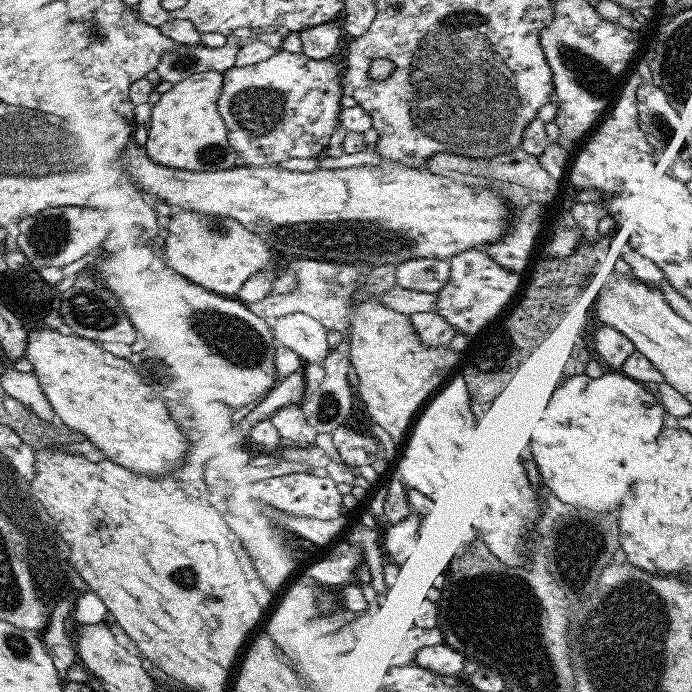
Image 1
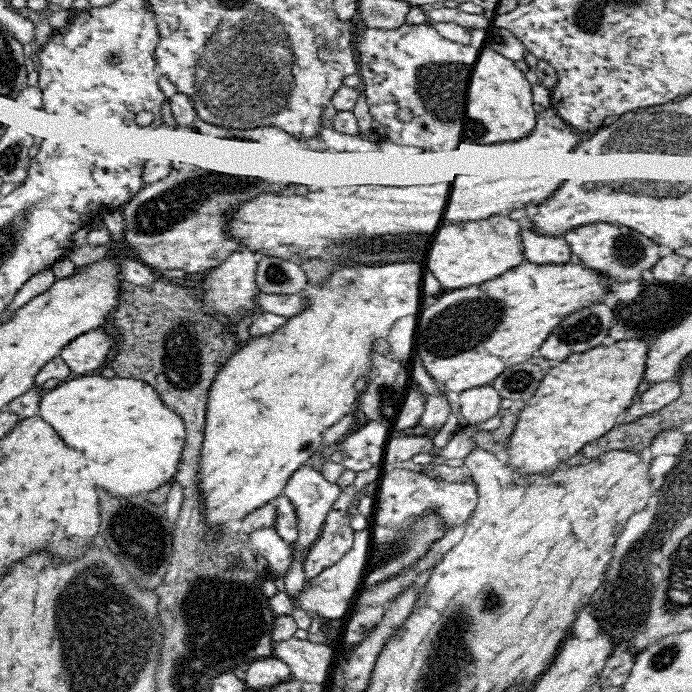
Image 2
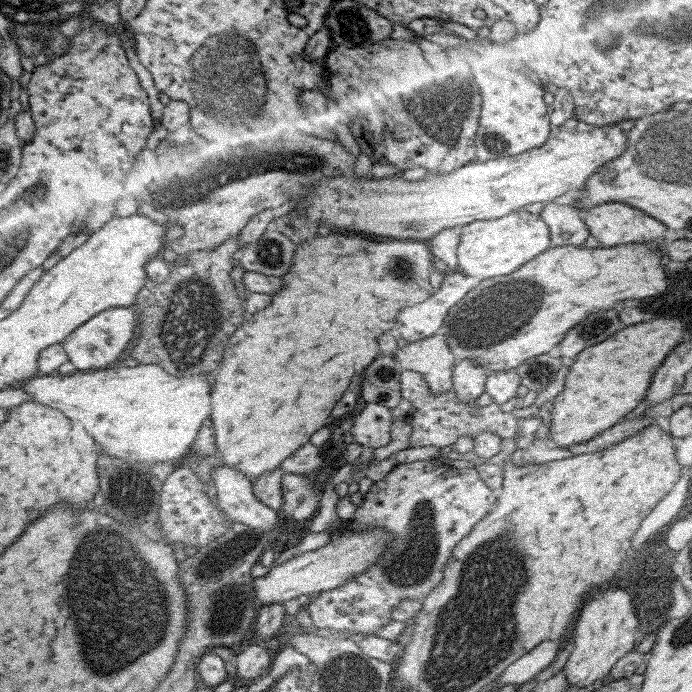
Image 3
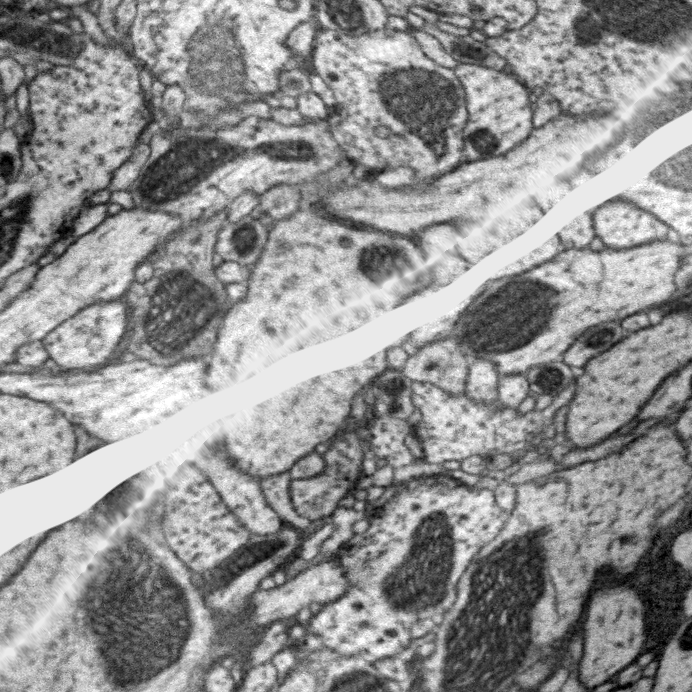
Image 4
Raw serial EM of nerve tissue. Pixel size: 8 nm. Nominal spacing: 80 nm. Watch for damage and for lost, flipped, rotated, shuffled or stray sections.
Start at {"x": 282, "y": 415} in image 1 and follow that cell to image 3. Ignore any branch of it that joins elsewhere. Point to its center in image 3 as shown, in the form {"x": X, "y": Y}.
{"x": 431, "y": 357}

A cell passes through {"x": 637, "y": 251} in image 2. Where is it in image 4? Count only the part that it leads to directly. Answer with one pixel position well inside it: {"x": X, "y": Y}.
{"x": 618, "y": 225}

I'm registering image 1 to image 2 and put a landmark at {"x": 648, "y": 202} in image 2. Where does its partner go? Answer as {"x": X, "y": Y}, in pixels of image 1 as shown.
{"x": 27, "y": 182}

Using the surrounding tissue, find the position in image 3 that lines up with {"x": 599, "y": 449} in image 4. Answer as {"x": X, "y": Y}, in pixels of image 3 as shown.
{"x": 592, "y": 440}

